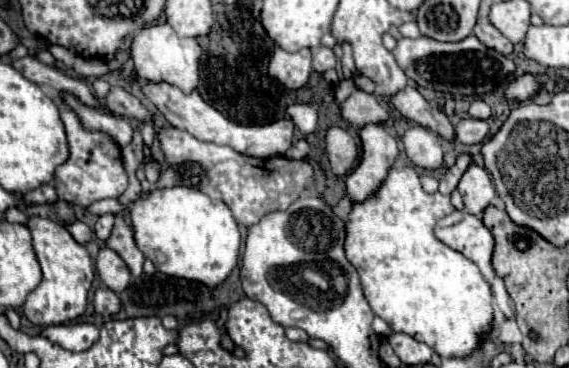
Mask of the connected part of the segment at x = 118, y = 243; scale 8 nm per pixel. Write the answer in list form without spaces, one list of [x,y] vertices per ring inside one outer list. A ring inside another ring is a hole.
[[[122,215],[116,217],[114,229],[110,233],[110,237],[106,239],[106,247],[110,247],[112,251],[116,251],[124,263],[128,265],[130,273],[134,277],[142,275],[142,263],[144,263],[144,255],[140,253],[140,249],[134,243],[134,233],[132,227],[122,219]]]

